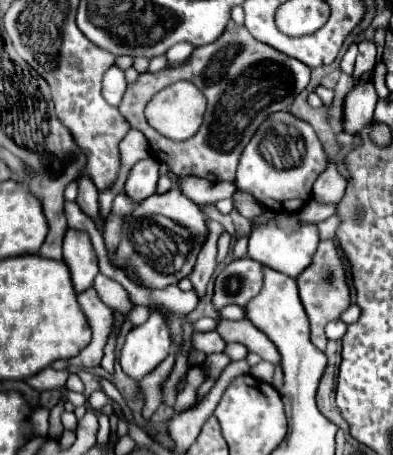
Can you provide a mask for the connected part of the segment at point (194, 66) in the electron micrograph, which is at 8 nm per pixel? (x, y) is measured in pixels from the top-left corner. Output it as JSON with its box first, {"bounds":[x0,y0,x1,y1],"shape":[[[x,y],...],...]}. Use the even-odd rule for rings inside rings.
{"bounds":[119,22,309,182],"shape":[[[233,22],[227,24],[223,36],[219,36],[213,44],[205,44],[201,48],[195,48],[195,52],[191,54],[191,58],[179,66],[179,68],[165,68],[165,70],[159,70],[155,74],[151,72],[145,72],[137,78],[137,82],[133,84],[127,84],[127,92],[123,96],[123,102],[119,106],[119,112],[125,116],[125,120],[139,132],[145,134],[145,138],[149,140],[149,152],[153,152],[151,156],[157,156],[159,162],[167,164],[169,166],[169,172],[173,174],[195,174],[199,178],[207,178],[209,182],[223,182],[223,180],[235,180],[235,168],[237,168],[237,162],[239,162],[239,156],[243,152],[243,148],[249,144],[251,136],[255,134],[255,130],[259,128],[259,124],[271,116],[273,112],[281,112],[281,110],[289,110],[289,106],[293,104],[295,96],[309,84],[309,66],[301,64],[299,60],[291,58],[291,56],[285,56],[281,52],[277,52],[273,46],[269,44],[261,44],[259,40],[255,40],[249,30],[245,26],[237,26]],[[175,78],[173,82],[177,80],[189,80],[193,82],[205,96],[207,96],[207,112],[205,112],[205,122],[203,126],[199,128],[199,132],[187,140],[187,142],[171,142],[169,138],[163,138],[159,136],[157,130],[153,130],[147,120],[145,120],[145,106],[147,102],[163,88],[167,88],[167,80]]]}

